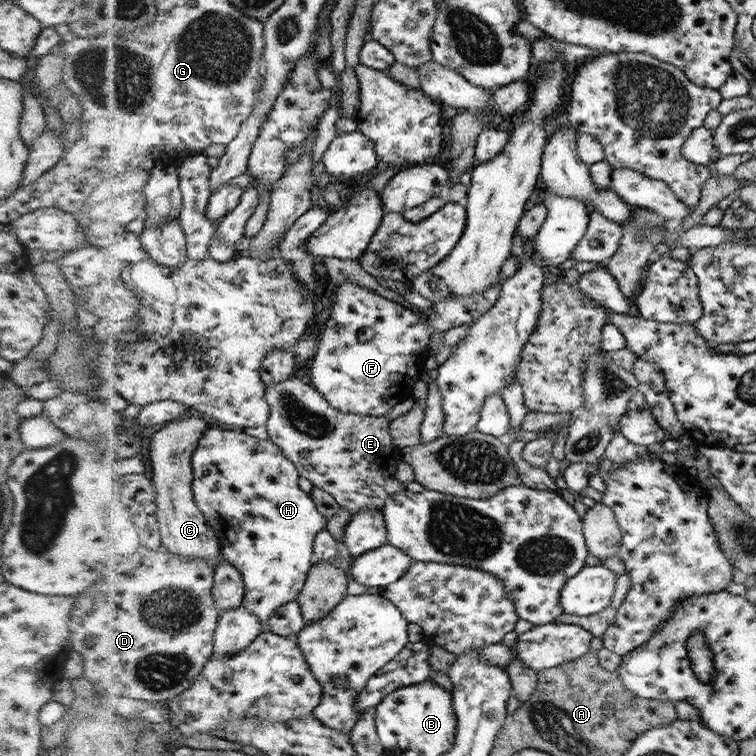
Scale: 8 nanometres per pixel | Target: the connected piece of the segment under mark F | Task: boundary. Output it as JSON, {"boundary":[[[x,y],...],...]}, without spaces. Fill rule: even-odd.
{"boundary":[[[510,256],[504,268],[501,268],[501,280],[484,292],[432,302],[429,310],[422,310],[428,314],[428,324],[424,324],[420,315],[416,316],[412,310],[406,310],[396,301],[386,299],[366,287],[354,283],[338,286],[320,350],[310,368],[311,384],[342,412],[375,417],[388,415],[392,406],[415,398],[413,386],[425,368],[432,332],[446,332],[468,325],[488,312],[501,295],[501,284],[518,272],[520,264],[522,262],[516,257]]]}

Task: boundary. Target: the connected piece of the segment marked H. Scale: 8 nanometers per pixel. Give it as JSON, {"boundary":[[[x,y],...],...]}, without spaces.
{"boundary":[[[211,428],[194,453],[193,484],[198,504],[209,516],[210,522],[223,546],[222,560],[234,564],[246,579],[245,604],[264,625],[277,614],[281,606],[294,601],[303,593],[310,571],[316,564],[315,543],[328,528],[329,517],[318,508],[312,493],[300,488],[301,472],[297,464],[271,439],[260,440],[230,429]]]}

